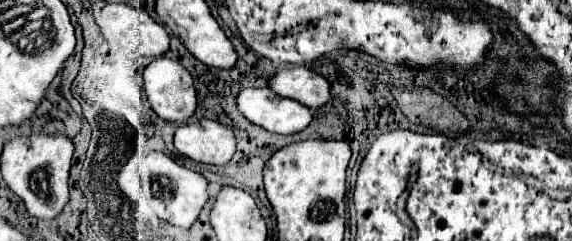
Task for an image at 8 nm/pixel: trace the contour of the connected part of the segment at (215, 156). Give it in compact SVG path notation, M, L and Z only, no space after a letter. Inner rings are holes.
M199 120L177 128L175 148L179 154L201 164L227 164L235 154L235 134L215 120Z

